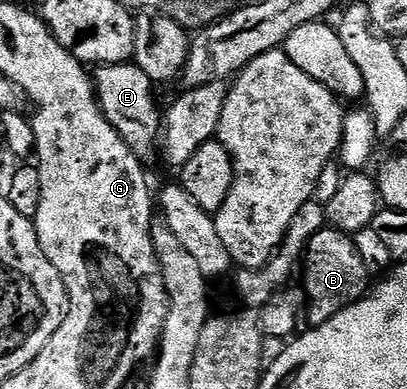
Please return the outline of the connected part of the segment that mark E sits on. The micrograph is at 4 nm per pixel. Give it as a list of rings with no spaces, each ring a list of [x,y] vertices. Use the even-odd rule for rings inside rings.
[[[133,62],[101,65],[93,73],[92,79],[102,113],[108,118],[108,122],[112,122],[120,138],[128,142],[128,146],[138,155],[139,160],[149,162],[154,155],[157,157],[160,152],[164,116],[160,108],[158,112],[158,104],[154,101],[154,91],[156,91],[154,81]]]

